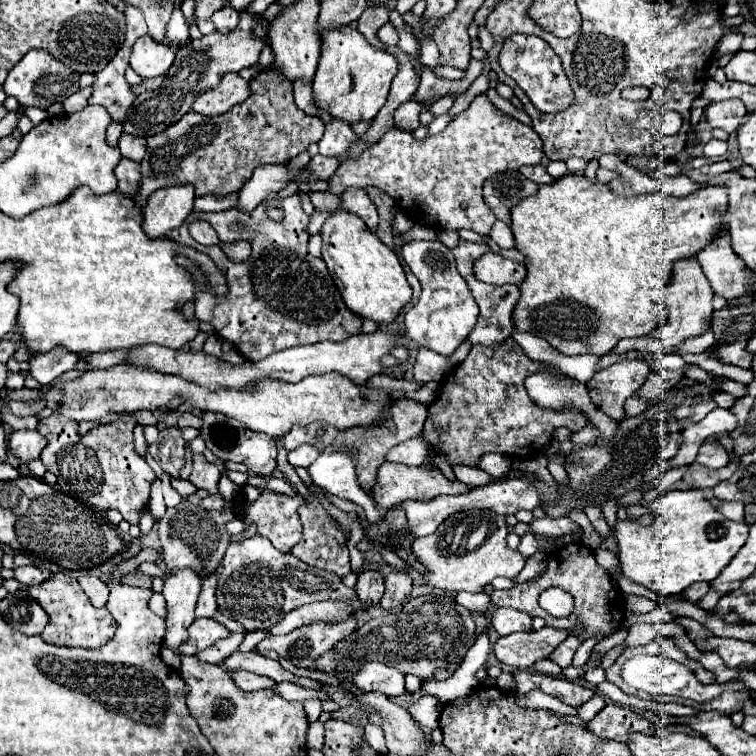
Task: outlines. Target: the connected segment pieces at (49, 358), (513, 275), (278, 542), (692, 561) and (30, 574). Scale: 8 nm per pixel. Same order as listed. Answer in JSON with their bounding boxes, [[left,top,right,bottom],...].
[[29,346,77,384],[473,252,525,286],[237,492,303,552],[615,488,749,596],[15,566,45,586]]

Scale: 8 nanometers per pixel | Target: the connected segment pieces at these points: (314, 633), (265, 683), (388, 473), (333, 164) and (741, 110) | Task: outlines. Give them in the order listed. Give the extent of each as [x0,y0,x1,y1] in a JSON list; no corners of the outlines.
[[257,616,357,668],[237,672,275,692],[373,462,473,510],[307,156,343,180],[705,100,747,134]]

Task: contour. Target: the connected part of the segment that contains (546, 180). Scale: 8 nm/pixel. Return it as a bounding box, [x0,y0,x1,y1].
[521,164,555,184]

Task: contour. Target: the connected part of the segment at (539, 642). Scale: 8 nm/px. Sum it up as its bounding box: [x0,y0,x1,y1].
[493,628,567,668]

